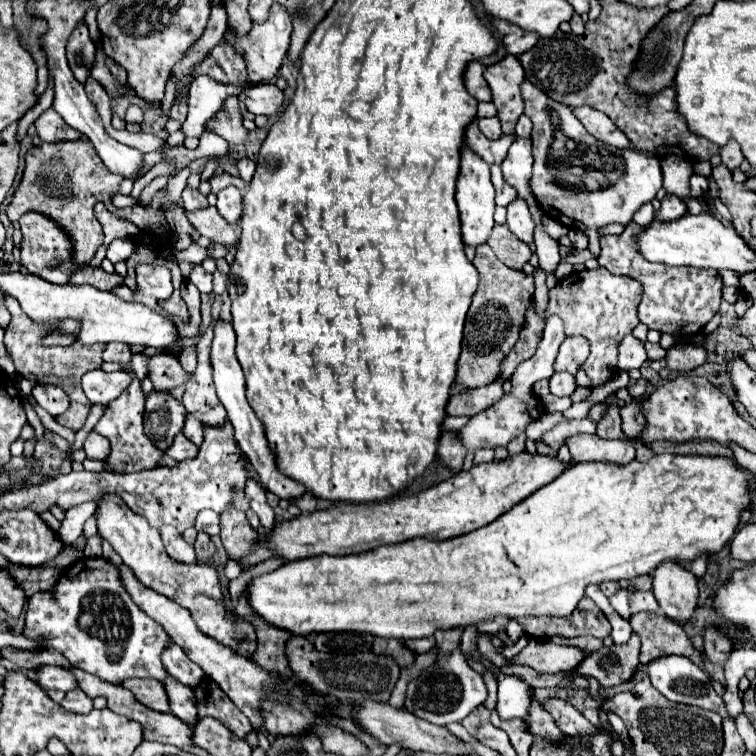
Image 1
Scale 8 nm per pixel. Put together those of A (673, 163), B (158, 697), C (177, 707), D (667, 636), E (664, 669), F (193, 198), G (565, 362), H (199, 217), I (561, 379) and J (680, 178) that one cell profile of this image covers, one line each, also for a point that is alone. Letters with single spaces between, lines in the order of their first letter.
A J
B
C
D
E
F
G
H
I

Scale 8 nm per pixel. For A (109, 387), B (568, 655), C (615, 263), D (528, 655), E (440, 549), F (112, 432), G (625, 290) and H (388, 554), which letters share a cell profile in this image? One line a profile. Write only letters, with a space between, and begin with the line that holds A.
A
B D
C
E H
F
G

